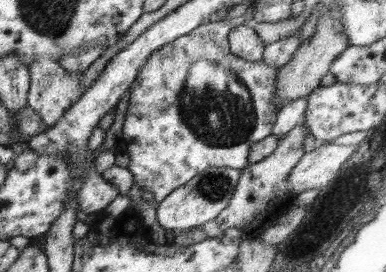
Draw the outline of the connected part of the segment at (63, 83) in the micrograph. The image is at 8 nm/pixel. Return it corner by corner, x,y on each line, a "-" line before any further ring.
45,56
40,60
31,62
28,67
29,93
27,106
42,118
42,122
46,124
48,129
56,125
56,122
59,122
66,111
82,96
84,91
80,88
80,80
82,80
83,72
70,74
60,66
59,58
46,58

